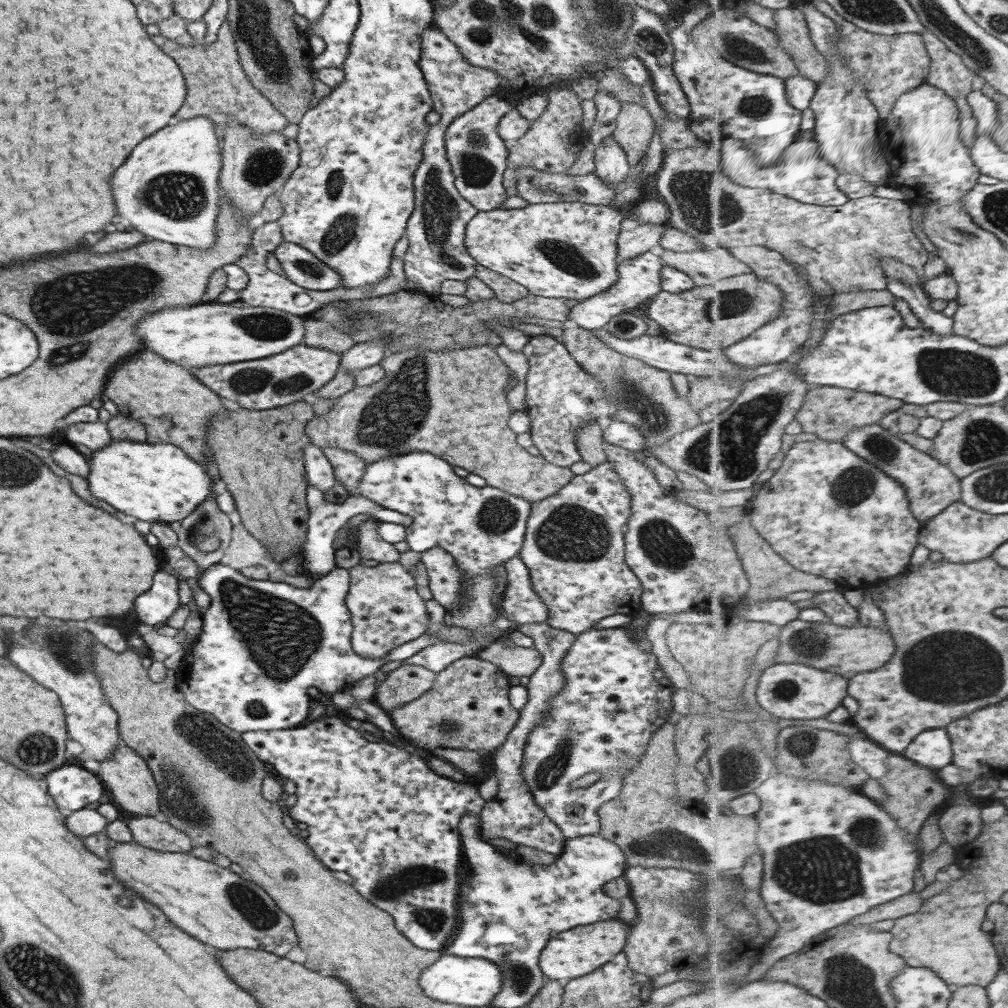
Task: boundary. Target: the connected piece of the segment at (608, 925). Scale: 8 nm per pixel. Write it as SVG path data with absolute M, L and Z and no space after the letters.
M602 920L596 924L580 926L568 932L560 932L551 938L539 958L539 965L545 976L552 980L567 982L590 974L606 962L610 962L625 947L630 925L620 920Z

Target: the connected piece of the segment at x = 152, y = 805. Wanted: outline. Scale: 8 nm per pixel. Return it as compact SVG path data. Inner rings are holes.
M125 744L115 749L114 756L99 762L100 770L95 773L103 782L107 793L112 796L116 805L121 806L129 814L156 817L166 822L166 818L162 816L160 806L158 806L159 788L156 786L156 779L152 778L144 759L140 758L132 747Z

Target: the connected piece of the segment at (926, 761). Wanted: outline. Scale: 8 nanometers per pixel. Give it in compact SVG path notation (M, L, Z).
M946 728L923 732L903 755L920 766L938 771L952 765L955 760L955 746L950 736Z

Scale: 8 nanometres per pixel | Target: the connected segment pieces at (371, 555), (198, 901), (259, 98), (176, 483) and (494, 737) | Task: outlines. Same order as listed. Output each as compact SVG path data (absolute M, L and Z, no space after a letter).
M368 517L357 526L353 548L359 551L362 561L377 560L379 563L393 563L399 560L396 548L380 538L377 531L378 521Z
M116 844L114 848L110 848L110 860L116 878L124 886L156 904L162 912L166 912L168 920L172 920L178 928L182 928L190 936L196 936L204 944L210 944L218 950L236 950L236 948L266 950L280 957L288 954L294 946L299 946L292 919L275 903L275 900L272 900L272 897L258 884L250 879L244 880L239 874L226 868L197 858L190 852L180 854L158 852L156 849L144 848L140 844Z
M226 20L221 24L217 34L217 40L211 44L206 44L202 41L198 41L197 44L192 46L181 45L164 35L152 36L152 40L168 54L172 56L176 62L178 62L179 70L183 72L185 83L187 86L187 95L183 102L180 112L174 116L176 122L182 120L190 120L195 116L205 116L209 118L215 124L215 131L217 137L220 140L221 147L224 144L224 136L226 131L226 124L229 120L235 120L242 126L247 126L251 130L253 136L263 136L263 134L270 134L271 132L282 132L286 125L289 123L287 118L276 110L276 107L265 97L257 88L253 87L247 74L243 71L242 65L240 65L240 58L237 53L237 46L235 37L232 34L229 22Z
M112 440L108 446L93 452L88 456L88 488L92 496L146 522L170 524L184 520L213 493L216 485L200 463L188 458L181 448L173 444Z
M478 656L464 657L452 661L452 664L437 673L430 690L408 704L393 708L388 715L399 737L428 745L432 750L441 747L493 752L504 744L508 733L519 719L519 711L509 703L506 695L508 688L510 688L510 684L506 673L499 666L482 660Z

